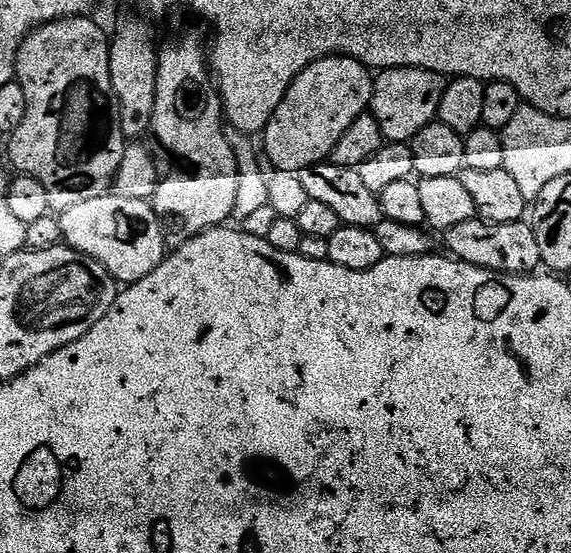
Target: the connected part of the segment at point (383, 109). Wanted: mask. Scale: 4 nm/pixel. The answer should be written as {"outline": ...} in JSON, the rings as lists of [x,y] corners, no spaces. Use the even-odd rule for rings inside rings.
{"outline":[[[383,69],[374,77],[374,94],[369,112],[380,123],[383,138],[390,143],[410,143],[424,127],[438,115],[440,99],[444,95],[447,78],[427,69]]]}

